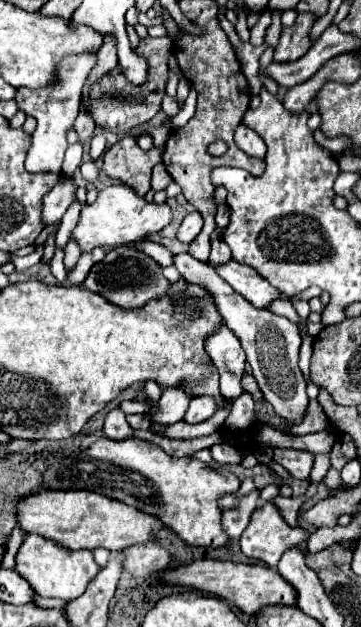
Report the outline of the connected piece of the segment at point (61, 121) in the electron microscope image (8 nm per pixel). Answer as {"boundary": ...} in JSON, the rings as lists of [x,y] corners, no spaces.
{"boundary":[[[90,54],[68,56],[62,60],[62,64],[58,68],[58,84],[46,86],[40,90],[28,90],[28,88],[18,90],[18,94],[16,94],[18,108],[38,120],[36,132],[32,134],[32,146],[30,146],[28,158],[26,158],[28,172],[52,172],[52,174],[62,172],[64,152],[68,148],[66,132],[74,128],[74,120],[78,116],[80,98],[82,98],[80,92],[86,82],[86,76],[90,74],[94,64],[96,64],[96,56],[90,56]]]}

